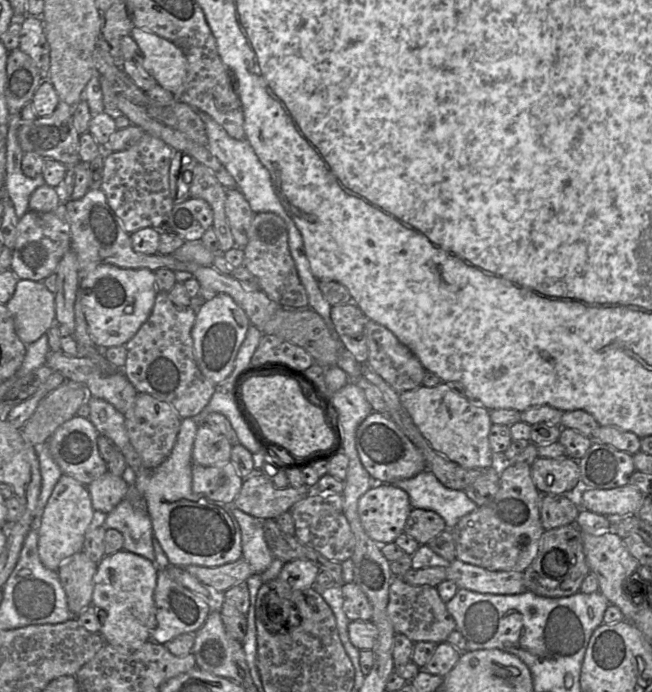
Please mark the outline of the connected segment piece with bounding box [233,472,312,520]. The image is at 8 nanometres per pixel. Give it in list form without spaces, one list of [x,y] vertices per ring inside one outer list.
[[[255,472],[244,479],[233,506],[260,520],[276,519],[311,492],[306,485],[277,488],[263,473]]]

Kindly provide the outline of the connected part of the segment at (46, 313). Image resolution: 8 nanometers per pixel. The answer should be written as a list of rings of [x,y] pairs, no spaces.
[[[18,280],[13,296],[5,305],[25,345],[36,342],[56,323],[55,294],[42,282]]]

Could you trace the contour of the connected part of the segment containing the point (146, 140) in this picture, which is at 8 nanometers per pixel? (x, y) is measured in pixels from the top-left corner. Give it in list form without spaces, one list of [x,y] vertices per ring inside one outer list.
[[[148,133],[127,150],[104,152],[100,189],[127,233],[149,227],[159,229],[166,224],[174,206],[169,189],[169,169],[174,152],[162,140]]]

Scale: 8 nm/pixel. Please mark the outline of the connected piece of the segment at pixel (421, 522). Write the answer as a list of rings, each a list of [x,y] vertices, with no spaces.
[[[413,508],[407,518],[404,533],[423,545],[445,529],[447,528],[443,518],[436,512]]]

